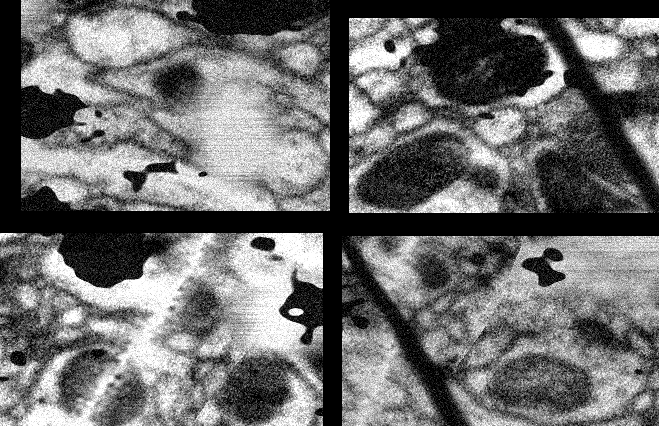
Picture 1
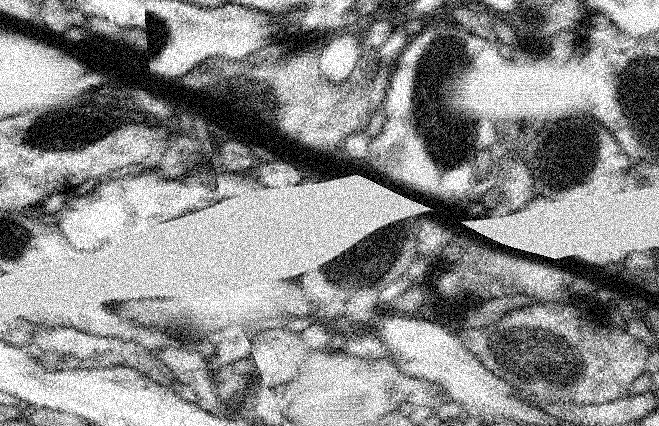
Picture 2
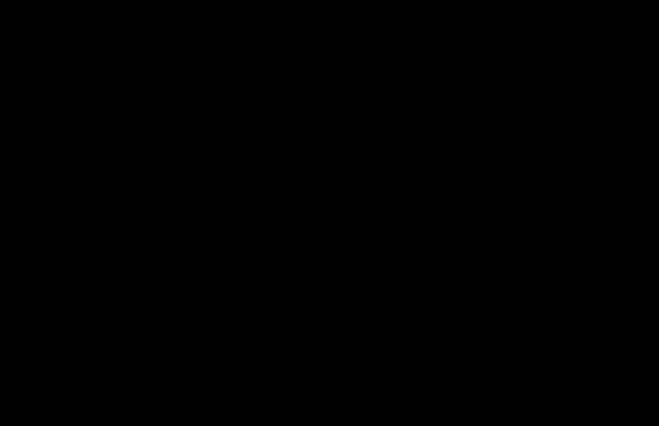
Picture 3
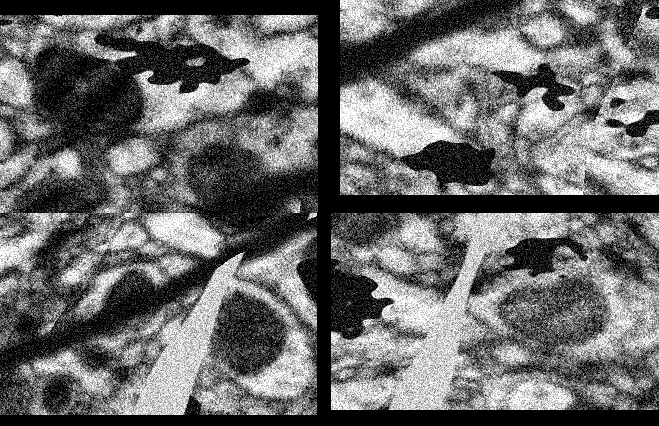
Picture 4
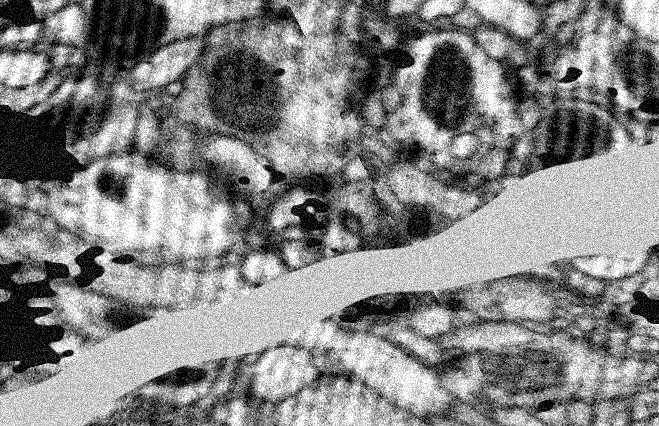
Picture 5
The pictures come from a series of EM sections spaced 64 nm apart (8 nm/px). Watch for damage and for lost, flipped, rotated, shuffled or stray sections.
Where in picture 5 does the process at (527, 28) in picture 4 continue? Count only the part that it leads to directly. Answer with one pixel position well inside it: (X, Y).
(265, 268)

